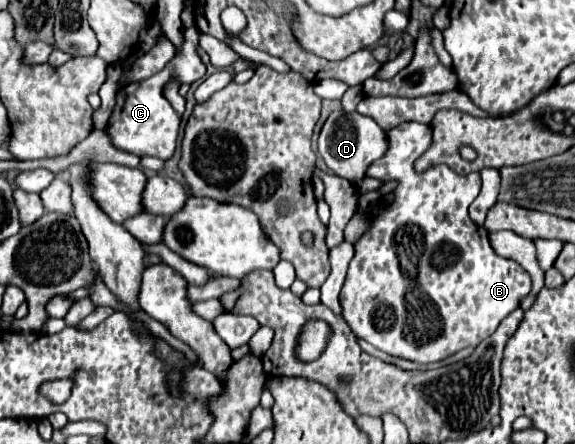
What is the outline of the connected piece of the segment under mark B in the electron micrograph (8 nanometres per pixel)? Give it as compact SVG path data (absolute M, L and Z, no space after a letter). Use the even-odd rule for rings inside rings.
M402 122L400 126L388 130L386 138L386 154L370 164L366 176L380 182L394 180L398 186L392 190L394 200L390 204L382 200L372 206L370 228L354 244L352 266L348 266L348 276L340 292L342 318L358 338L390 356L422 364L440 362L466 346L478 346L486 340L498 328L500 320L516 310L522 296L530 292L530 276L518 262L498 256L490 246L486 228L476 226L470 220L468 206L480 192L480 176L476 172L458 176L444 164L432 166L422 174L414 172L414 160L432 146L430 126ZM396 252L410 252L410 274L404 274Z

